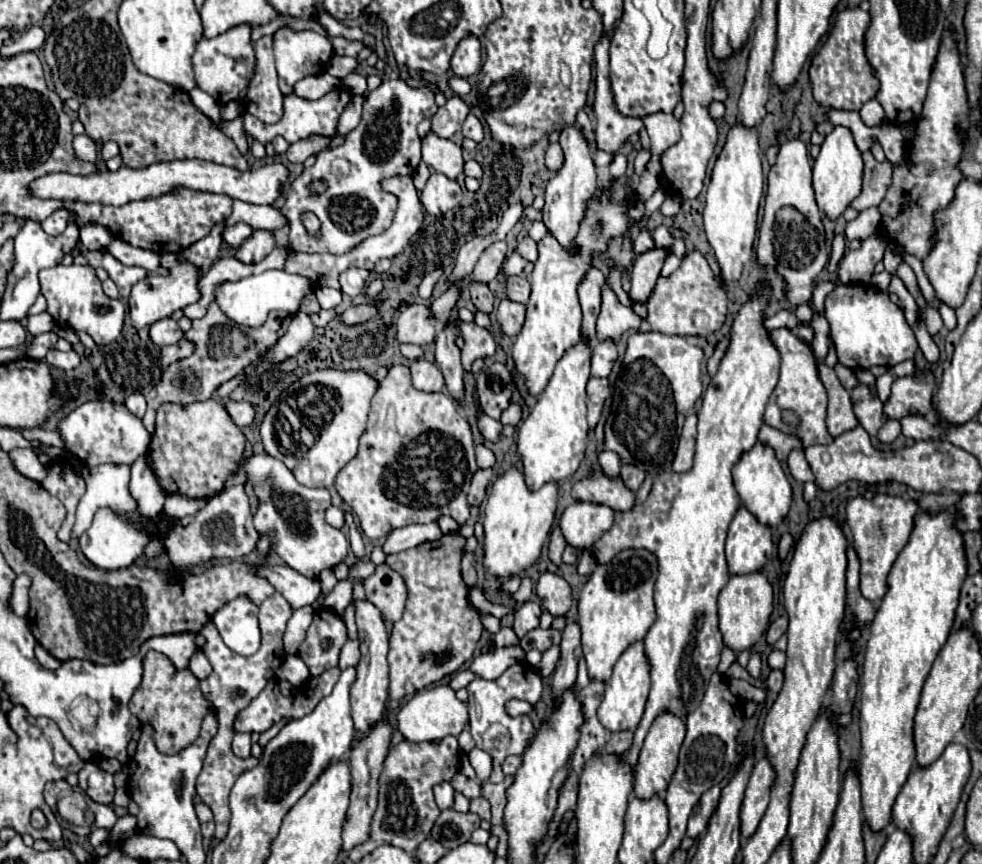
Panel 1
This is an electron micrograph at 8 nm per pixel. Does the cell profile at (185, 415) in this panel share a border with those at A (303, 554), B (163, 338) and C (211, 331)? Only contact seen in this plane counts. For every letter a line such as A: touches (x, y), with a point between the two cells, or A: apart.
A: touches (234, 475)
B: apart
C: touches (176, 403)

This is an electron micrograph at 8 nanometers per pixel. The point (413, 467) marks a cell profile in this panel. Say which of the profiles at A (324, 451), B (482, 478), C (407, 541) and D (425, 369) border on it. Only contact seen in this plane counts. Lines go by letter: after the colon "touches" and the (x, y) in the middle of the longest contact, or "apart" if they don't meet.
A: touches (360, 435)
B: touches (469, 487)
C: touches (408, 525)
D: touches (420, 389)

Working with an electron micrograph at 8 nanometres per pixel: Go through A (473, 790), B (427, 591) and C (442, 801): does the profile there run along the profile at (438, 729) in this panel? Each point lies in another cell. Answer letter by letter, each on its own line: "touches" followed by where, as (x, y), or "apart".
A: apart
B: touches (424, 688)
C: apart

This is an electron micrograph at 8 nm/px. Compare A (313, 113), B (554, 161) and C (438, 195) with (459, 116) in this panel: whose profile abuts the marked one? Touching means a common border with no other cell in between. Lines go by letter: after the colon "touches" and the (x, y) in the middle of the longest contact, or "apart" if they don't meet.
A: apart
B: apart
C: apart

